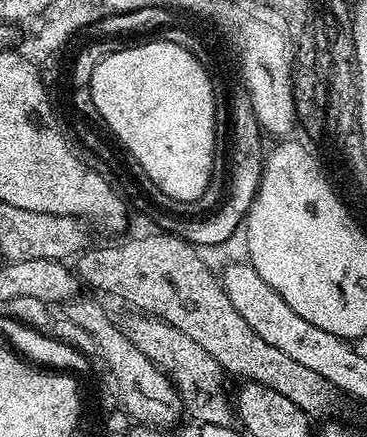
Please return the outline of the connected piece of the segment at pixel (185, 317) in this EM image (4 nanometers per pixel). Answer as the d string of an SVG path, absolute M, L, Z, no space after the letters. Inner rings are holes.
M152 233L145 234L142 238L133 238L122 246L97 246L94 250L89 248L76 255L75 273L78 279L101 294L122 298L134 311L151 314L154 318L162 318L167 324L177 326L179 332L191 336L195 344L200 344L206 352L211 352L211 356L215 356L215 360L221 365L226 375L238 374L245 382L258 382L267 388L275 388L275 392L287 396L291 404L299 404L299 408L305 414L310 416L325 414L336 404L339 398L336 387L319 372L304 367L286 353L281 352L279 348L267 344L267 341L257 335L255 329L243 320L243 316L235 310L234 304L231 304L231 300L228 299L218 275L212 274L208 264L201 259L202 251L198 247L183 241L176 234Z

